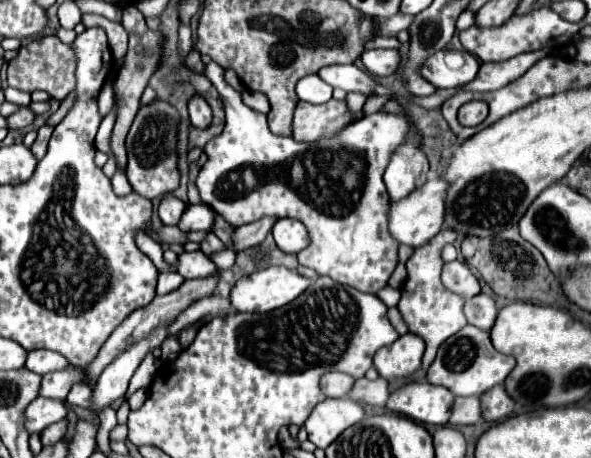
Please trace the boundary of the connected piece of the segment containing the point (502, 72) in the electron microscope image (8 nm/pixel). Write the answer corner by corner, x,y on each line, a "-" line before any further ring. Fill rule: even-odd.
549,50
525,52
525,54
519,54
519,56
509,58
509,60
505,60
505,62
487,62
487,64
481,64
479,74
477,74
477,80
461,86
459,92
479,90
479,88
483,88
485,92
497,90
497,88
501,88
501,86
517,80
519,76
523,76
525,70
527,70
531,64
535,64
537,60
541,60
545,54
549,54

